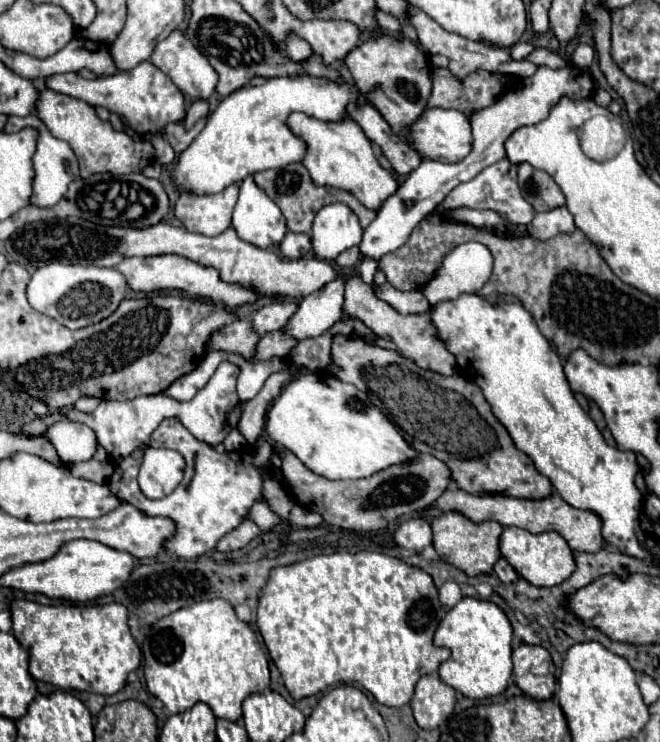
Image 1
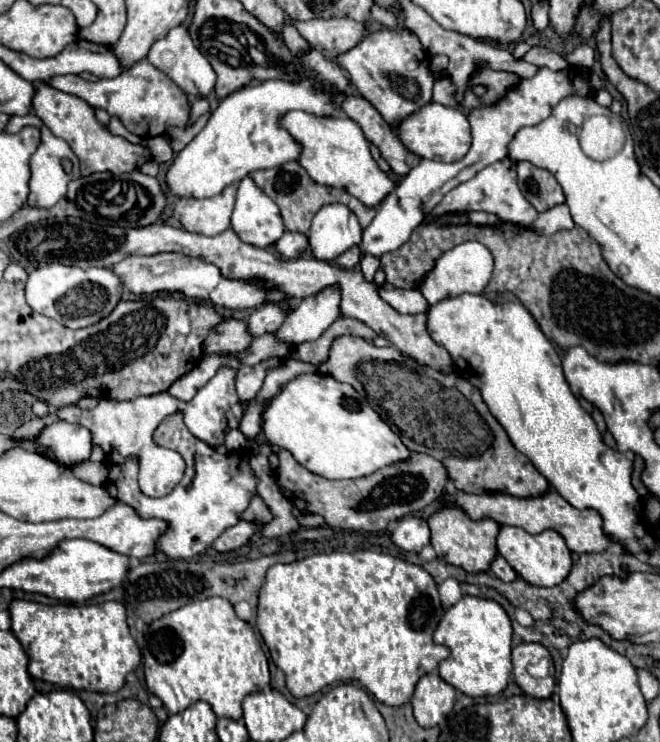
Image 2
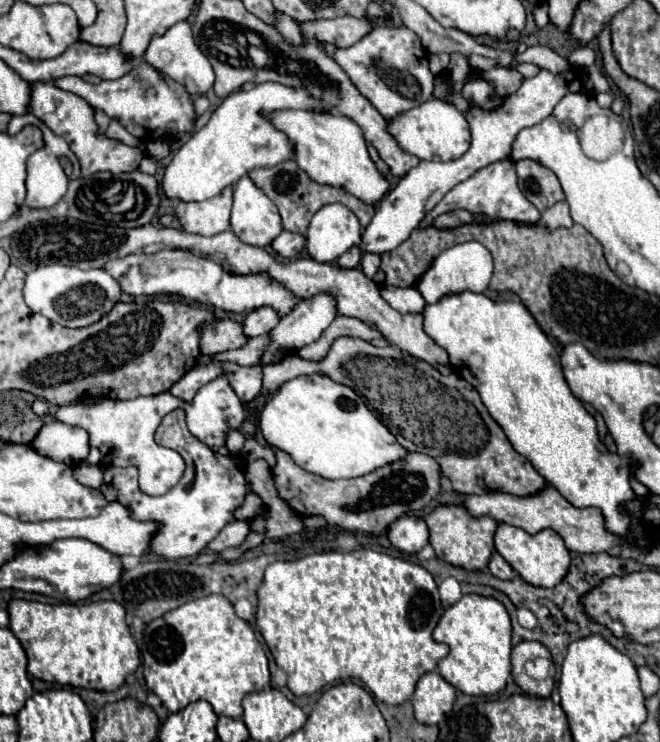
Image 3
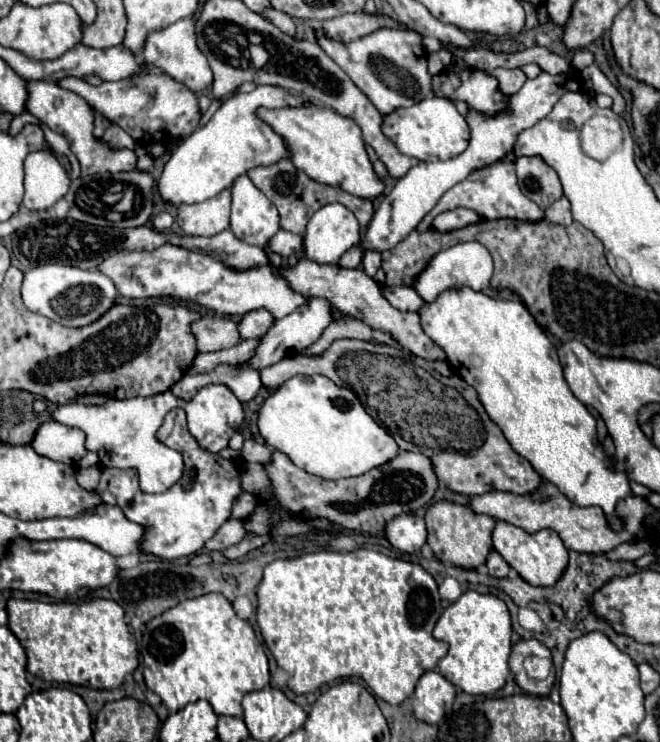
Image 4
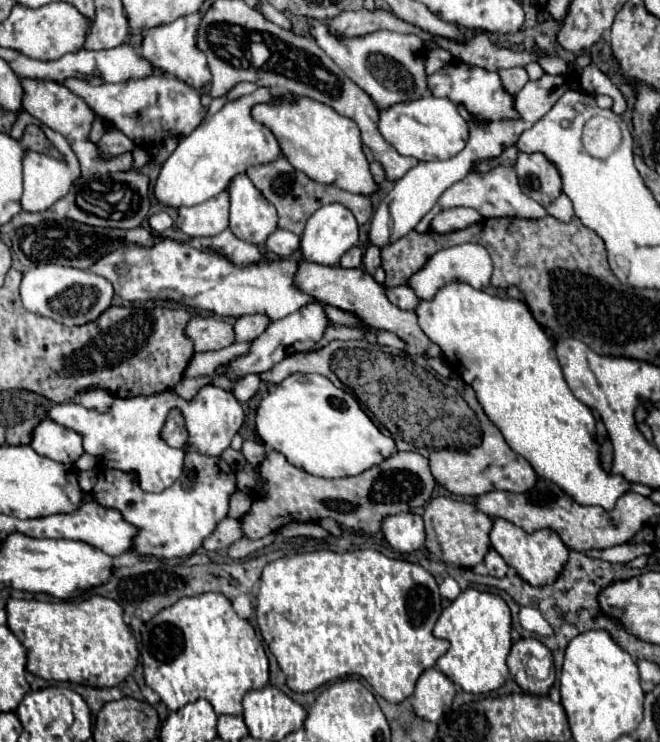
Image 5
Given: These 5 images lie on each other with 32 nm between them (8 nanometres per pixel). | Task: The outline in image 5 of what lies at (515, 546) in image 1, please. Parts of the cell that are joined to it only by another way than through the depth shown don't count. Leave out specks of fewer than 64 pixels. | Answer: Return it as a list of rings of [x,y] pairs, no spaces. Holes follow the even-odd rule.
[[[494,518],[494,526],[490,530],[490,544],[506,560],[506,564],[512,566],[518,572],[518,576],[532,586],[552,584],[552,580],[556,580],[556,576],[560,574],[564,560],[568,560],[568,552],[570,552],[568,546],[560,540],[560,536],[550,528],[542,528],[528,534],[520,526],[504,518]]]

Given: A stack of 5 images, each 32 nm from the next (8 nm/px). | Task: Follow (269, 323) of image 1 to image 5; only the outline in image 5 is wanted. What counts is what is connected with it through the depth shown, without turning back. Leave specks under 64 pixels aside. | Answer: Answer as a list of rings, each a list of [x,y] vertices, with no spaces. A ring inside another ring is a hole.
[[[260,314],[242,316],[234,322],[234,338],[236,338],[236,342],[250,342],[256,336],[260,336],[266,326],[268,326],[266,316],[260,316]]]

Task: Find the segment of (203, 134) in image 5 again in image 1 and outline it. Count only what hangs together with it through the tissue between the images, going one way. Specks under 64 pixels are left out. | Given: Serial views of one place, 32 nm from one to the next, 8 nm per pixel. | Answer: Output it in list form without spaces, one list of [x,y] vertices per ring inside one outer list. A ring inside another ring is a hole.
[[[310,76],[270,78],[262,86],[244,86],[226,96],[210,114],[206,128],[178,156],[170,180],[180,194],[210,196],[244,180],[248,174],[300,162],[304,142],[286,126],[288,114],[306,112],[320,120],[340,120],[346,114],[346,104],[358,98],[360,92],[350,82],[338,86],[328,80],[312,80]]]

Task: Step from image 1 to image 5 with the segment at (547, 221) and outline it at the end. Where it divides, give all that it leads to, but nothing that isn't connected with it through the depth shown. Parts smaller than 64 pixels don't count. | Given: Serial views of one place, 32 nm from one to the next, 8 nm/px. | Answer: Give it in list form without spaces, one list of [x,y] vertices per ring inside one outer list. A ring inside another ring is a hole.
[[[562,192],[548,208],[548,214],[546,214],[546,218],[549,219],[556,219],[558,220],[563,220],[563,221],[568,221],[572,216],[574,216],[574,206],[572,206],[572,200]],[[552,214],[552,216],[550,216]],[[556,216],[556,218],[554,218]]]

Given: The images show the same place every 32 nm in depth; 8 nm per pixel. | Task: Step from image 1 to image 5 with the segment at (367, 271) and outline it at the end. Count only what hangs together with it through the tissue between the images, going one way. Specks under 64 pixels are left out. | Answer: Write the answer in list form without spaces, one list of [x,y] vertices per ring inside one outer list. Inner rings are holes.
[[[368,246],[364,254],[364,268],[374,274],[374,270],[380,266],[380,248],[378,246]]]

